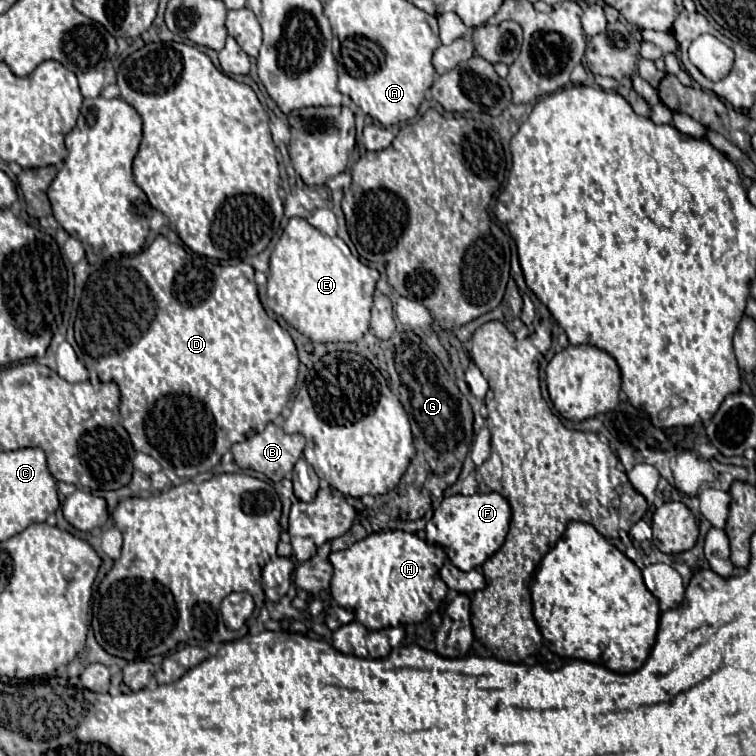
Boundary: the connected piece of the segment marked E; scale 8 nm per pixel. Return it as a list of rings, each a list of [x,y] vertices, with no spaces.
[[[292,217],[270,255],[268,307],[314,343],[360,341],[370,325],[370,309],[376,281],[378,271],[362,265],[358,258],[350,253],[348,245],[342,239],[324,235],[302,217]]]

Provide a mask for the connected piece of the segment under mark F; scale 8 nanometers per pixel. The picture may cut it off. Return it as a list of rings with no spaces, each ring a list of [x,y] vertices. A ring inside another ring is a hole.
[[[476,493],[470,497],[452,495],[442,501],[432,519],[426,523],[426,539],[440,545],[458,569],[470,571],[480,567],[502,547],[508,533],[510,517],[512,509],[500,493]]]

